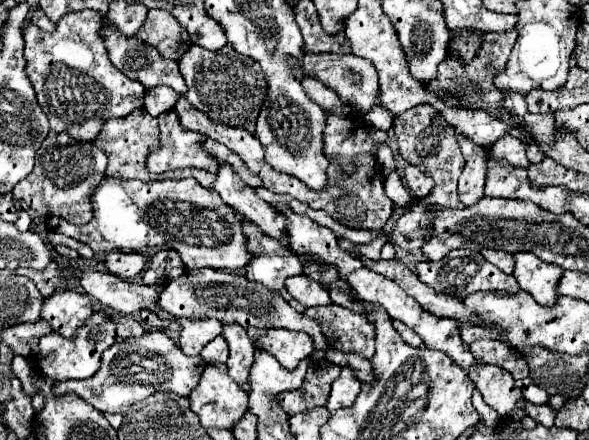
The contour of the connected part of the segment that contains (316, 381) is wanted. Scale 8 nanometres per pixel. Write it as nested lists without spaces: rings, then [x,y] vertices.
[[[312,360],[304,384],[298,390],[278,394],[276,402],[290,416],[312,410],[316,406],[324,406],[330,396],[330,384],[338,378],[338,374],[340,374],[340,366],[328,360]]]

